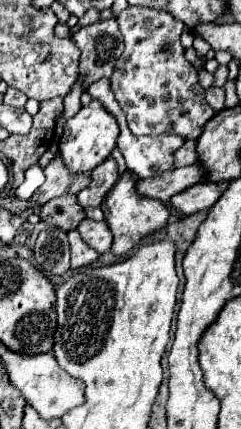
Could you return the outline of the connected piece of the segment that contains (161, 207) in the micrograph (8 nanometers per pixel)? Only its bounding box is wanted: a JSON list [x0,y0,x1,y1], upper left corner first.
[103,174,169,256]

